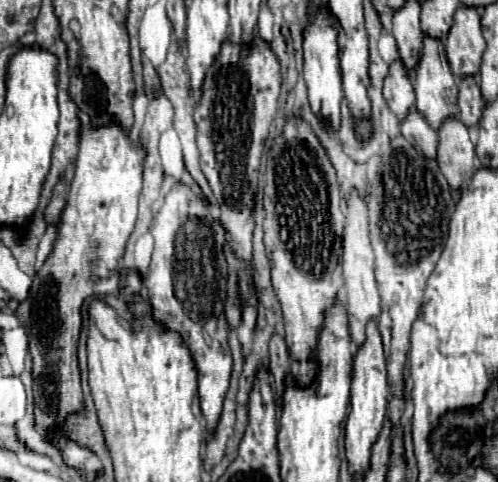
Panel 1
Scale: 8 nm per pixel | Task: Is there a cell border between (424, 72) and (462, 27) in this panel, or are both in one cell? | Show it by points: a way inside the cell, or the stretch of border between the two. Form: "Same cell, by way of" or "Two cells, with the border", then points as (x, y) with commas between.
Two cells, with the border (446, 38), (445, 51), (447, 52), (447, 59), (449, 60), (449, 65), (451, 66), (453, 75), (455, 75), (455, 77), (458, 80)

